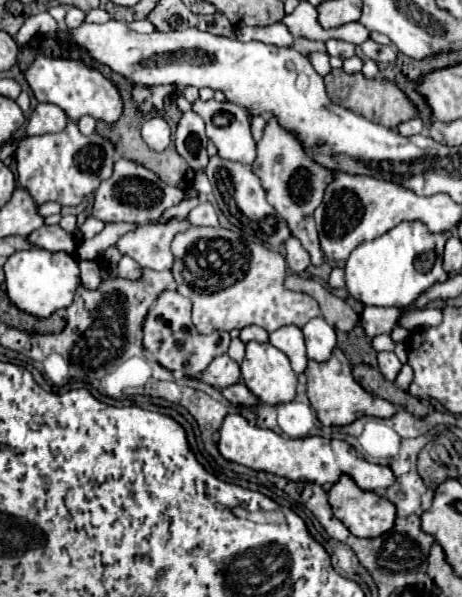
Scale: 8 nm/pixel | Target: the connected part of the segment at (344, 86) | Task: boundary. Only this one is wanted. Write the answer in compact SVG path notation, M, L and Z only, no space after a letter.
M341 68L339 70L331 70L325 76L325 86L327 86L327 94L329 98L339 104L345 106L349 110L353 110L355 114L365 116L371 122L383 124L387 128L397 128L401 122L407 122L411 118L417 118L417 110L415 106L405 98L405 94L391 82L381 80L381 78L363 78L363 74L345 74Z

